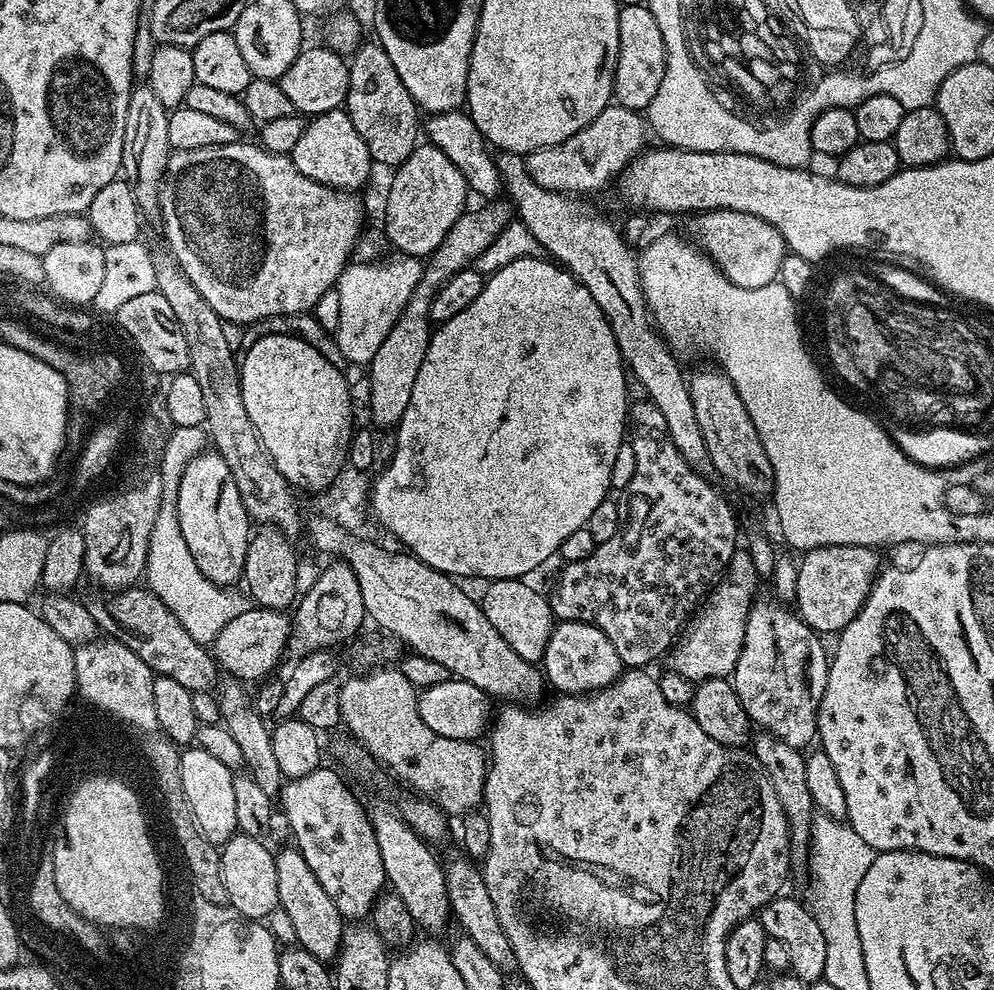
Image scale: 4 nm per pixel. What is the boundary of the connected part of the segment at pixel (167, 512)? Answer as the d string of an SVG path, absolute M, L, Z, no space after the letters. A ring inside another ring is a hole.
M174 426L161 451L162 462L157 480L162 489L162 502L158 510L158 518L154 522L154 530L150 534L150 546L148 547L148 561L144 567L147 587L164 605L167 606L186 626L186 634L194 638L194 642L205 646L211 645L228 622L234 622L247 608L250 600L243 591L235 592L232 586L215 584L198 570L190 550L186 546L186 538L182 538L182 526L178 526L178 510L176 509L176 495L180 485L180 475L185 472L186 466L208 444L207 429L198 427Z

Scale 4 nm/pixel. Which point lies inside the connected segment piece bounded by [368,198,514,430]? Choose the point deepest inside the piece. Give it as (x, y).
(394, 368)

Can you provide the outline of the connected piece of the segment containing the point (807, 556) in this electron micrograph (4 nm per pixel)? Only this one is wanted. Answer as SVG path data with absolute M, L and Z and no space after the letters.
M853 544L822 546L803 553L796 566L797 594L794 601L800 619L821 634L841 632L856 617L868 596L877 571L876 554L876 548Z

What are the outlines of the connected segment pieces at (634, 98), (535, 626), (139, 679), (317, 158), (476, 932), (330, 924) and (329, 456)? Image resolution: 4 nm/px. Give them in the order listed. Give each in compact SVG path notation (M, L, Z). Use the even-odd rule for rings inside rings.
M625 3L618 14L618 58L616 72L612 75L612 94L615 103L635 112L646 110L650 102L654 102L654 94L658 94L658 85L662 82L666 70L666 46L662 44L662 34L658 31L658 22L654 22L654 14L647 3Z
M527 579L494 580L487 585L484 597L478 603L486 618L490 618L490 626L506 638L506 646L518 654L518 658L526 658L526 662L539 665L546 654L546 642L550 642L550 634L554 627L552 607L548 604L548 596L538 589L531 588Z
M97 638L90 644L81 644L75 649L76 653L76 687L83 686L97 704L103 704L112 712L124 719L133 720L144 725L144 728L157 728L154 711L154 673L134 650L127 648L121 640ZM104 639L104 640L103 640Z
M343 107L311 117L305 123L302 138L298 138L298 143L290 155L298 174L337 190L357 190L356 188L367 182L368 175L372 168L374 169L370 150L366 150L366 142L362 142L354 122L350 122Z
M458 856L444 864L444 877L449 907L455 919L457 916L463 928L461 931L502 970L507 969L507 966L513 967L515 965L513 948L509 944L509 939L506 938L505 931L502 930L501 923L498 922L497 911L494 909L494 902L490 899L490 892L486 888L483 871L469 858Z
M295 846L284 848L275 853L276 869L278 870L278 896L280 907L290 914L294 925L296 944L305 948L314 958L325 962L335 961L340 952L340 943L346 927L345 917L341 916L338 906L330 902L330 894L322 890L322 882L314 878L314 870L306 866L306 858Z
M282 333L260 338L248 352L243 353L238 365L243 406L246 406L246 414L262 446L270 458L274 458L274 466L278 466L288 483L297 489L328 488L335 476L348 464L348 447L354 431L352 396L344 381L345 373L322 358L314 346L307 345L298 337Z

